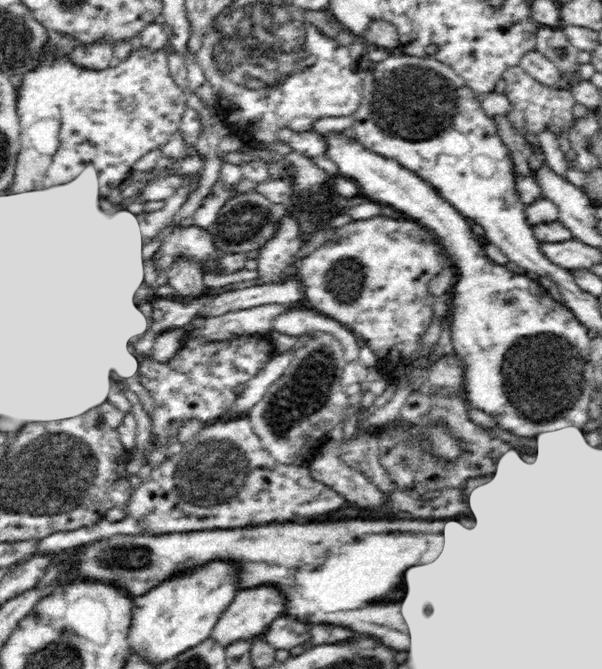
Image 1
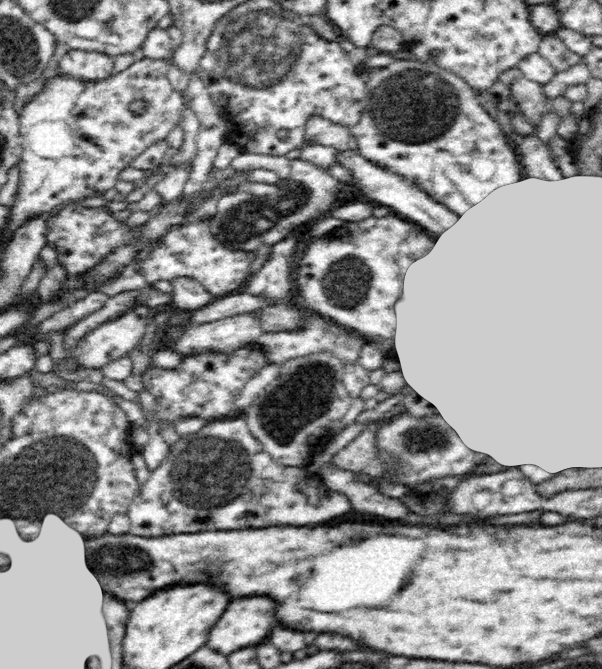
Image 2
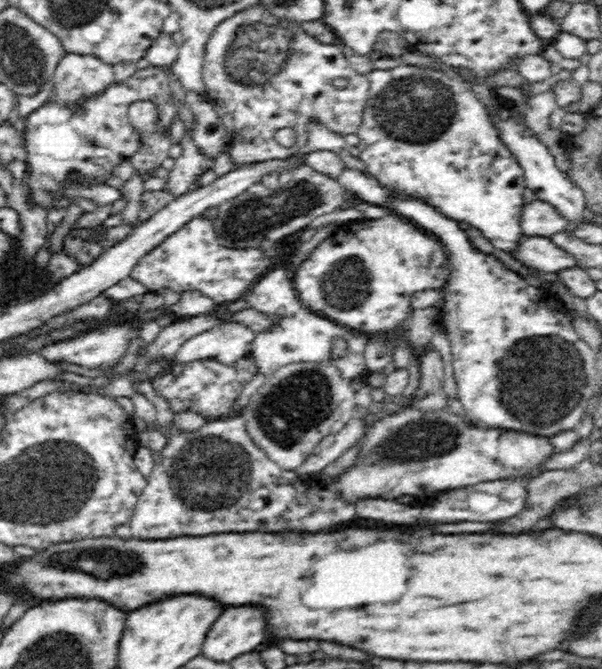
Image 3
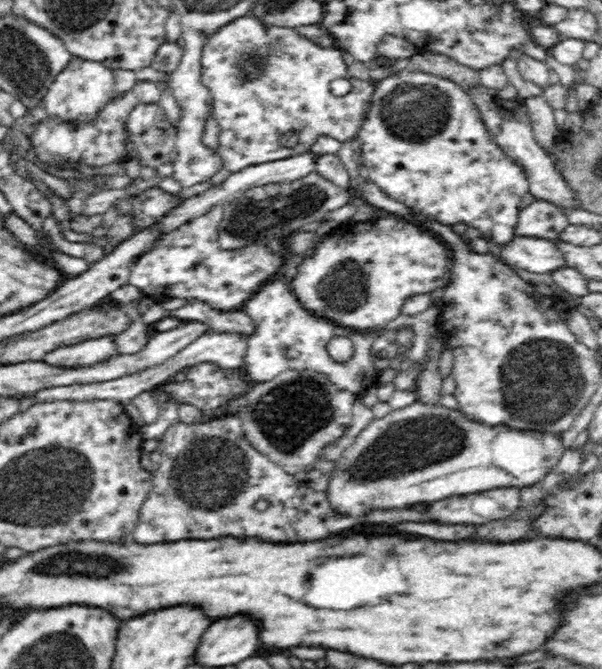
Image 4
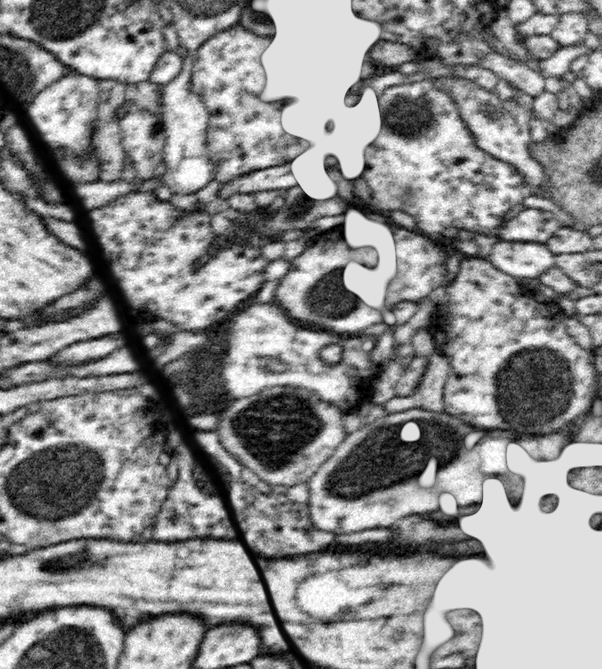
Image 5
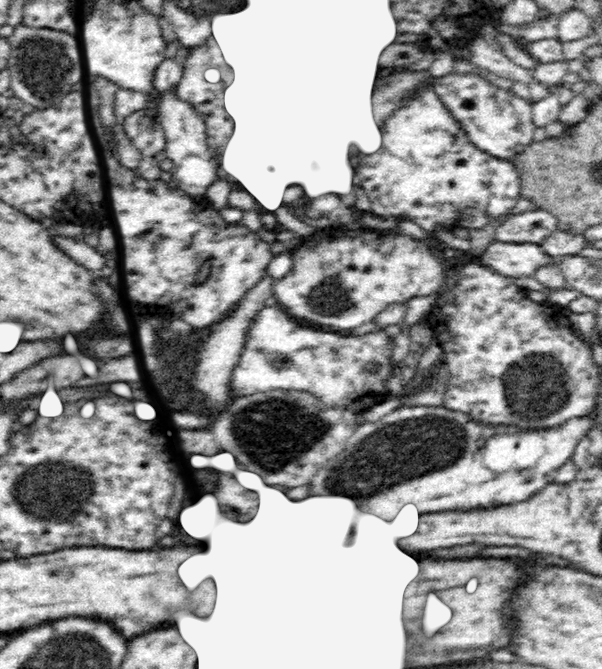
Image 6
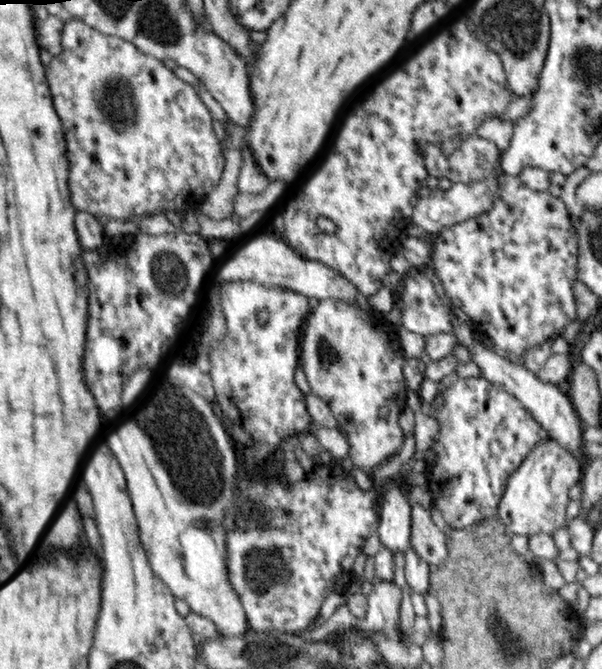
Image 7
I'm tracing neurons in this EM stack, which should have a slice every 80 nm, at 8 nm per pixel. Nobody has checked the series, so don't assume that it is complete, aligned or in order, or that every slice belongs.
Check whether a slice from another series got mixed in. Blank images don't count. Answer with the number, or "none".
none

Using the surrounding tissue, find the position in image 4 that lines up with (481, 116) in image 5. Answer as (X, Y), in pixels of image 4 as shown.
(487, 113)

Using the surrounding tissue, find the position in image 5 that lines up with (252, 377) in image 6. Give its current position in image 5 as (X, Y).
(249, 383)

